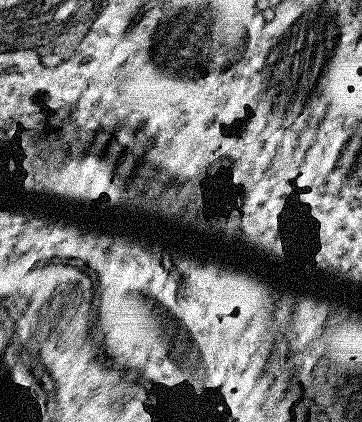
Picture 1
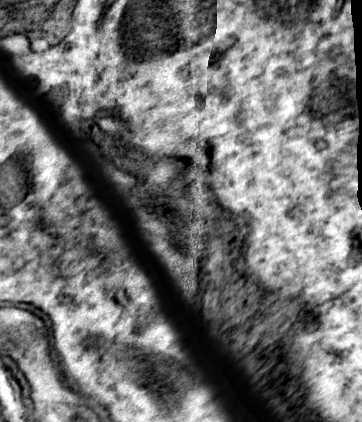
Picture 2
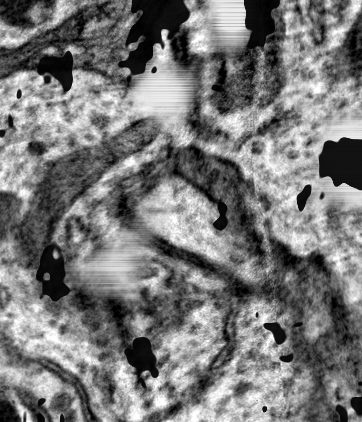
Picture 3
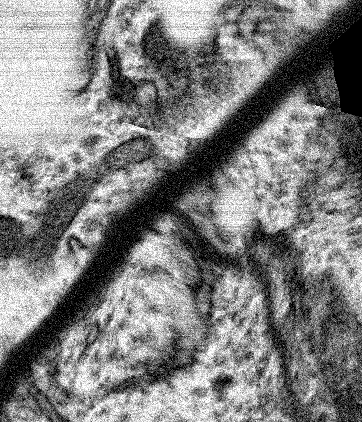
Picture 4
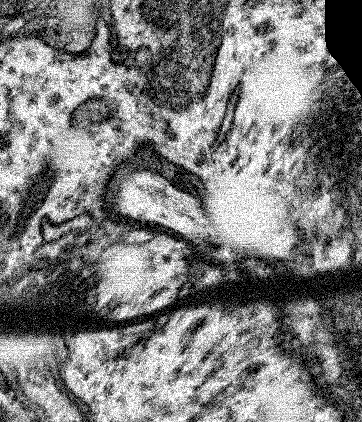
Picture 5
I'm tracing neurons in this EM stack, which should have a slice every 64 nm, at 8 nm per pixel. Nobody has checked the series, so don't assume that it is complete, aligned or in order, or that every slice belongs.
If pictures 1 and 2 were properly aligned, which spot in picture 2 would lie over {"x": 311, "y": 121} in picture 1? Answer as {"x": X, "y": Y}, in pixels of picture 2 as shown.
{"x": 279, "y": 72}

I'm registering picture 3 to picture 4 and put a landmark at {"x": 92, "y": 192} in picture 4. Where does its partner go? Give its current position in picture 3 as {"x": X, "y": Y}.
{"x": 103, "y": 173}

